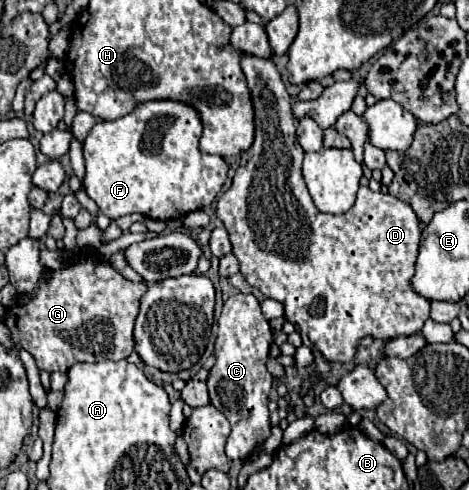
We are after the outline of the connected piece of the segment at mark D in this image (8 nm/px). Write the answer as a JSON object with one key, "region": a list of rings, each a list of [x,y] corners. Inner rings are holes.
{"region":[[[240,54],[240,66],[242,66],[242,72],[246,76],[246,82],[248,82],[248,88],[250,88],[250,94],[252,94],[252,104],[254,104],[254,142],[248,150],[244,150],[240,156],[240,166],[232,178],[232,186],[228,192],[224,192],[220,198],[218,198],[218,204],[216,204],[216,216],[222,220],[224,228],[228,230],[228,238],[232,242],[232,254],[238,258],[240,262],[240,274],[246,278],[246,282],[254,288],[258,288],[264,296],[268,298],[274,298],[278,300],[282,306],[284,306],[284,320],[292,322],[294,326],[300,328],[300,332],[304,332],[310,342],[322,352],[322,356],[328,360],[328,362],[350,362],[354,358],[354,352],[358,348],[358,342],[364,338],[364,336],[374,336],[374,338],[380,338],[380,340],[390,340],[390,338],[398,338],[398,336],[410,336],[410,334],[416,334],[422,324],[430,318],[430,300],[422,298],[420,294],[416,294],[410,286],[410,278],[414,274],[414,262],[416,262],[416,254],[418,254],[418,244],[420,244],[420,234],[422,234],[422,224],[416,216],[416,212],[412,210],[410,204],[402,202],[400,198],[392,196],[392,194],[384,194],[384,192],[372,192],[368,186],[360,186],[358,190],[358,196],[356,196],[356,204],[344,212],[344,214],[324,214],[324,212],[318,212],[318,208],[314,206],[308,190],[306,190],[306,184],[304,184],[304,178],[302,178],[302,158],[304,158],[304,150],[302,146],[298,146],[296,142],[296,122],[292,118],[292,100],[290,100],[290,94],[286,92],[286,86],[274,66],[274,62],[270,58],[258,58],[258,56],[252,56],[252,54]]]}

